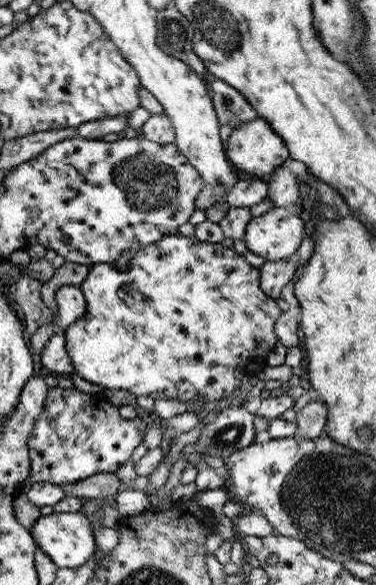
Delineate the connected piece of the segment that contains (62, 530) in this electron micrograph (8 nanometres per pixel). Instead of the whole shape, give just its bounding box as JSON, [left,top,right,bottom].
[29,512,96,568]

